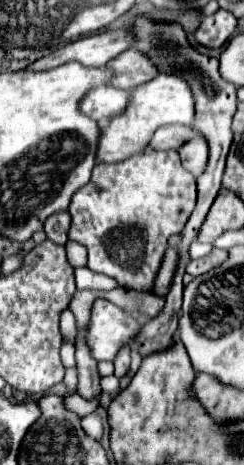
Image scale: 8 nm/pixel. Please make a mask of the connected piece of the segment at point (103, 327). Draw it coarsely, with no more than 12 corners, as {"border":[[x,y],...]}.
{"border":[[95,300],[87,346],[113,360],[139,322],[109,300]]}

